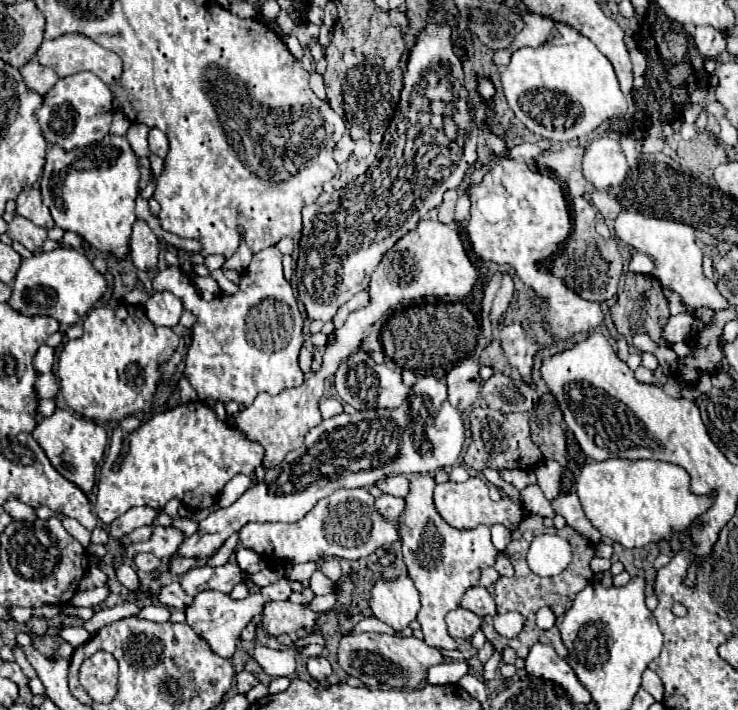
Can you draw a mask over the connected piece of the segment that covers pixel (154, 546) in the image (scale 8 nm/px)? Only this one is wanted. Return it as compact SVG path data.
M157 526L157 528L153 528L151 540L125 546L125 554L129 558L133 558L139 552L151 552L159 560L167 560L173 552L177 552L177 548L179 548L181 542L183 542L183 534L179 530L175 530L173 526L167 526L167 528Z

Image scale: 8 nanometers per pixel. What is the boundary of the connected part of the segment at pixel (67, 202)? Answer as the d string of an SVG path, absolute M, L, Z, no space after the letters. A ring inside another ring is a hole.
M107 134L103 142L91 144L87 148L75 148L63 152L53 146L47 152L47 164L41 176L41 196L43 204L51 210L55 226L79 234L87 244L95 246L99 252L109 252L115 260L123 260L129 252L131 226L135 222L135 198L139 194L139 160L125 136Z

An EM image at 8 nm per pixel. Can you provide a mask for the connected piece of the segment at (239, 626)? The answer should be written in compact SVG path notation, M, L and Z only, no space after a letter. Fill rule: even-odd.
M281 578L279 582L265 586L253 594L249 594L243 600L233 600L229 594L223 592L215 592L215 590L203 590L199 592L193 602L185 608L185 622L193 628L195 634L203 636L203 640L207 640L209 648L219 654L221 658L231 658L235 648L237 648L237 640L241 638L241 630L263 612L263 606L271 600L287 600L291 596L291 586L287 582L287 578Z

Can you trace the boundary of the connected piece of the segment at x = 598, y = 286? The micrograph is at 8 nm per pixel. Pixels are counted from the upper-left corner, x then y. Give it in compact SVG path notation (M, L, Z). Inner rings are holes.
M585 198L573 200L573 234L567 240L565 252L555 258L551 272L565 280L569 288L573 288L577 294L581 294L585 300L593 302L605 302L615 296L617 284L621 278L621 254L617 248L617 242L613 238L605 240L595 230L595 208Z

